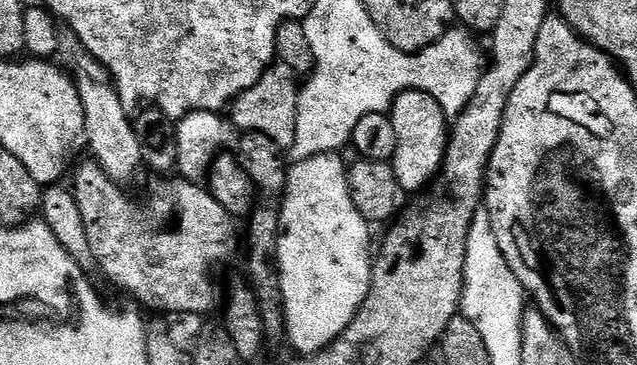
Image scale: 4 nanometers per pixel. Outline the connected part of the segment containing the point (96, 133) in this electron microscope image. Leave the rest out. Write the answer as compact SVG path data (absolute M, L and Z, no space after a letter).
M70 32L60 35L58 58L74 75L75 84L80 90L82 112L86 116L84 136L87 149L89 151L92 149L91 157L103 168L106 176L110 176L110 180L128 184L128 181L142 170L142 148L139 147L129 111L122 104L118 92L108 77L107 70Z

